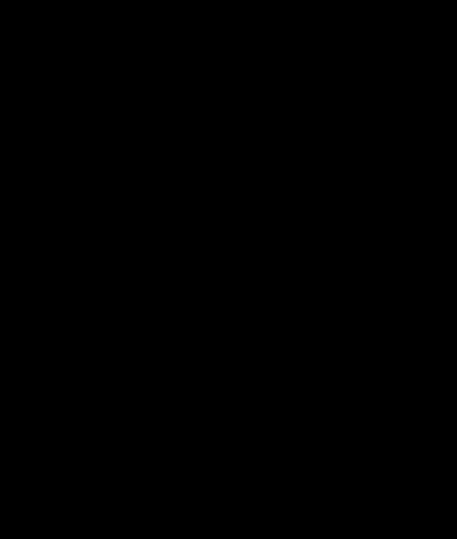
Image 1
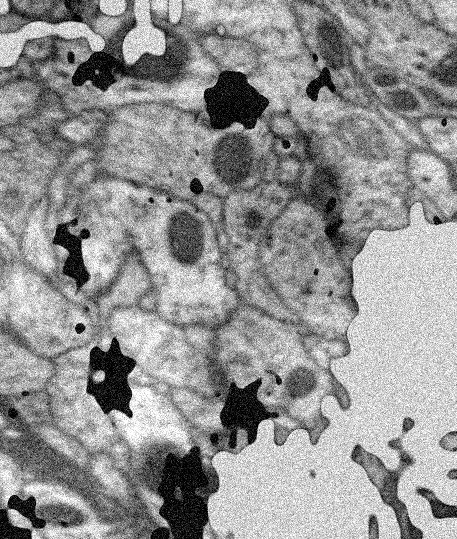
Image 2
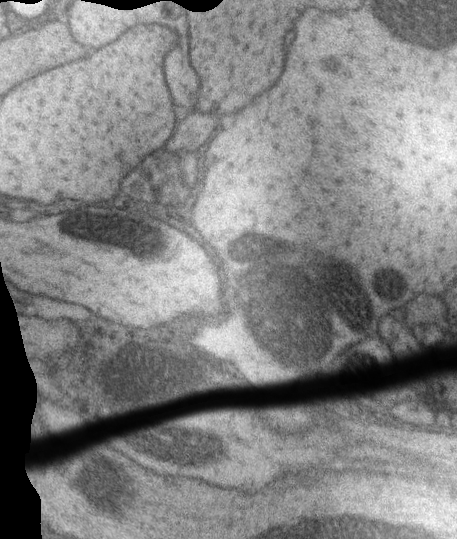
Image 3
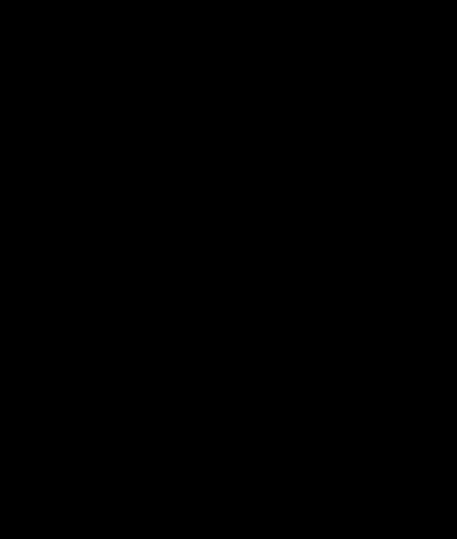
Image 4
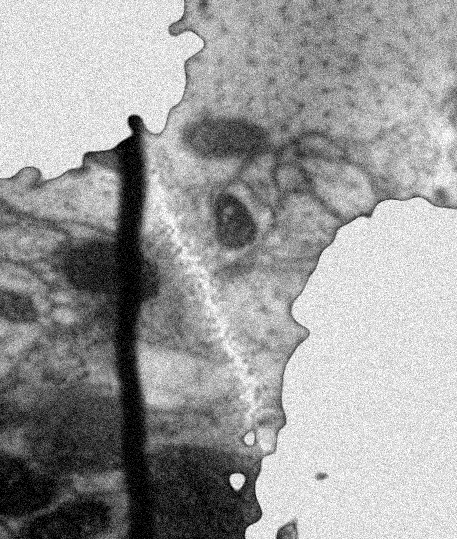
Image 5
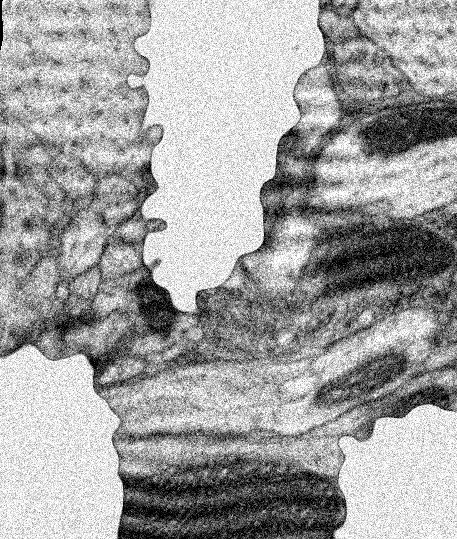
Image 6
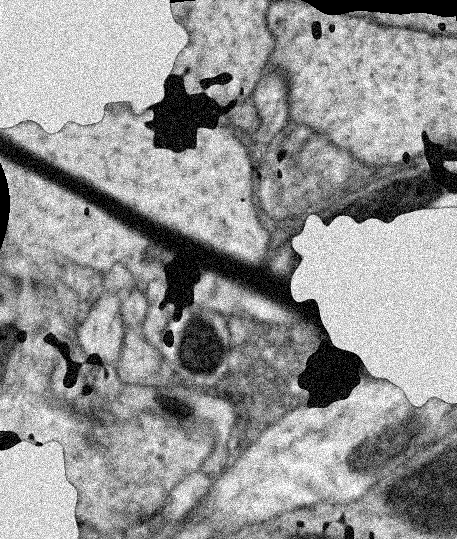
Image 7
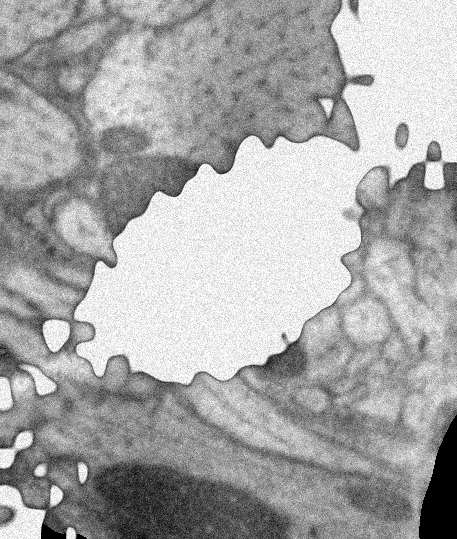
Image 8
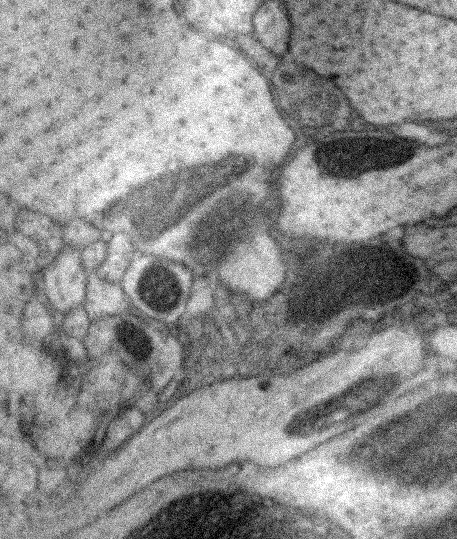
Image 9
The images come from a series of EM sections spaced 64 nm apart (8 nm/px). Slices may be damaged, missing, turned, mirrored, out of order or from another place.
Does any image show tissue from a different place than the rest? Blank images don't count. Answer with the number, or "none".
2

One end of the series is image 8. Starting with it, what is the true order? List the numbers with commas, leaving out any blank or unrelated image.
8, 3, 6, 9, 7, 5

